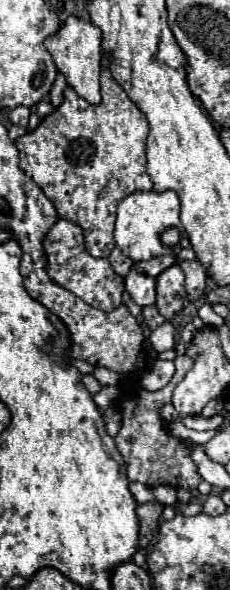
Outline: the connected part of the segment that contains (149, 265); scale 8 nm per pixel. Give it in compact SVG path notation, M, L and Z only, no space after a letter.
M164 255L164 257L154 257L150 261L140 261L140 263L136 263L136 267L138 267L138 271L148 273L150 277L156 277L164 269L172 267L174 263L176 263L176 255Z

